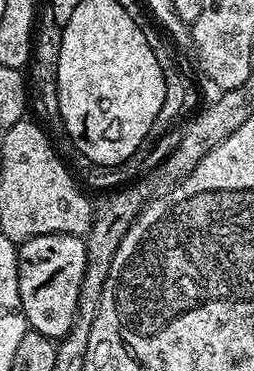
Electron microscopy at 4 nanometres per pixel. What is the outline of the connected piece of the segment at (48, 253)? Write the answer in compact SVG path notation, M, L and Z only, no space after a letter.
M43 234L27 238L19 243L18 260L18 296L22 296L22 312L31 329L42 332L42 336L53 340L65 338L76 319L76 305L82 288L82 276L86 272L85 239L74 234Z

